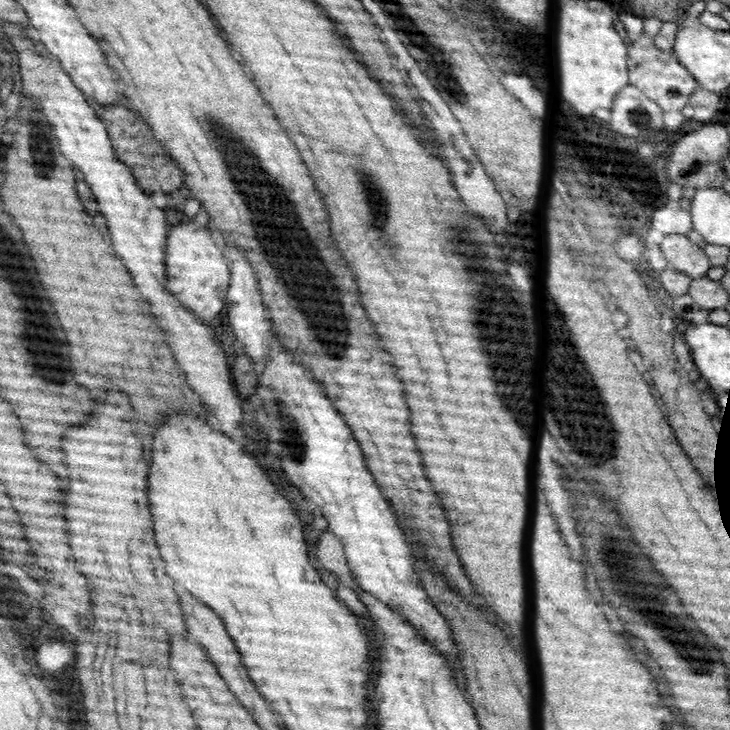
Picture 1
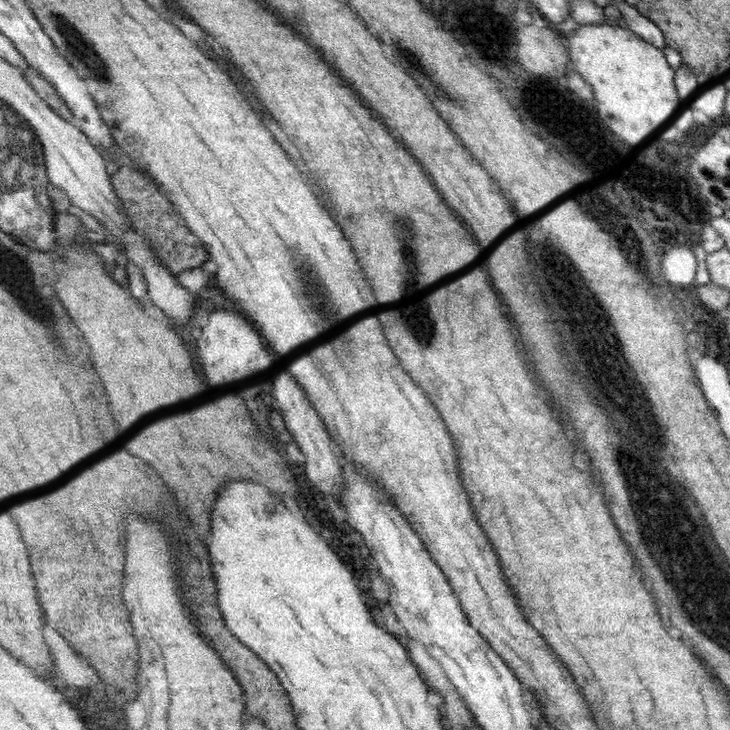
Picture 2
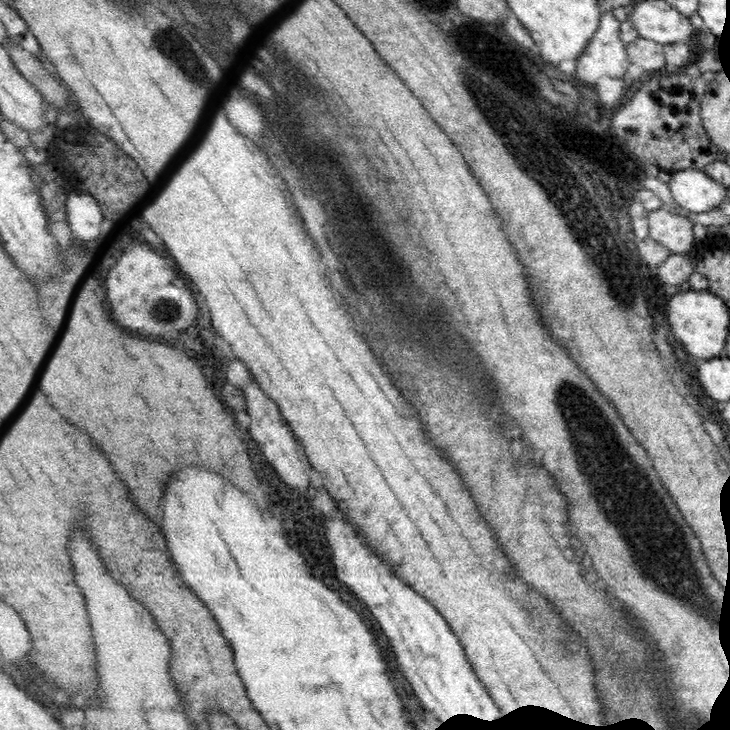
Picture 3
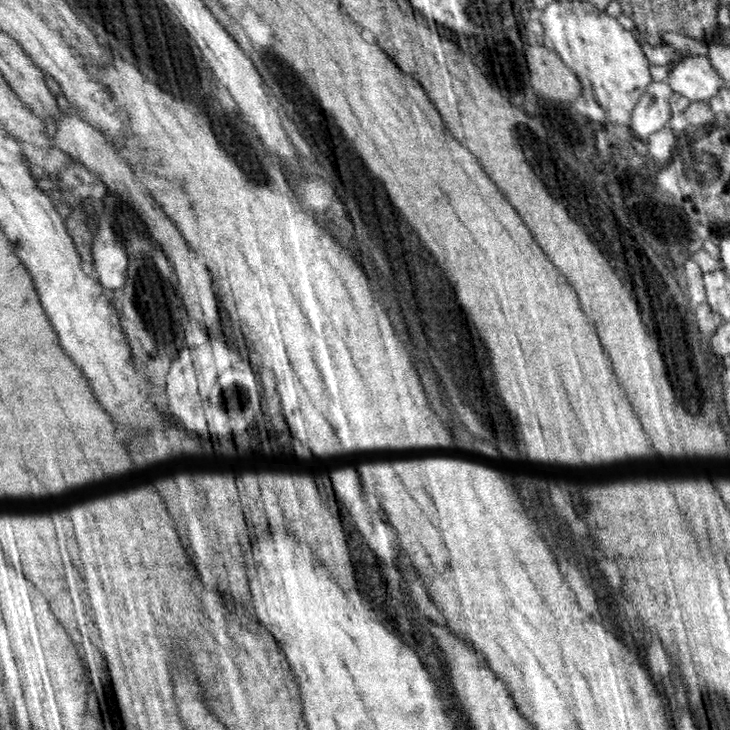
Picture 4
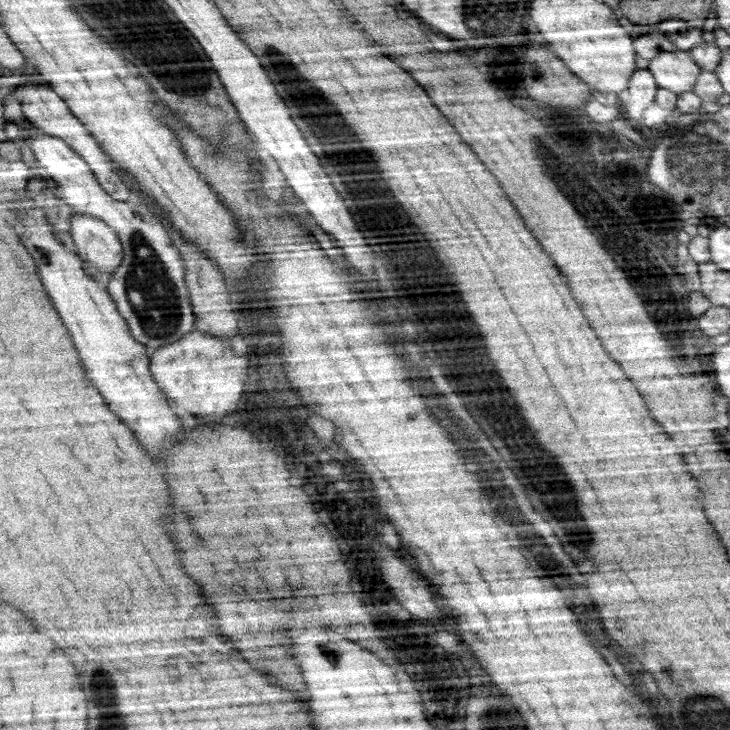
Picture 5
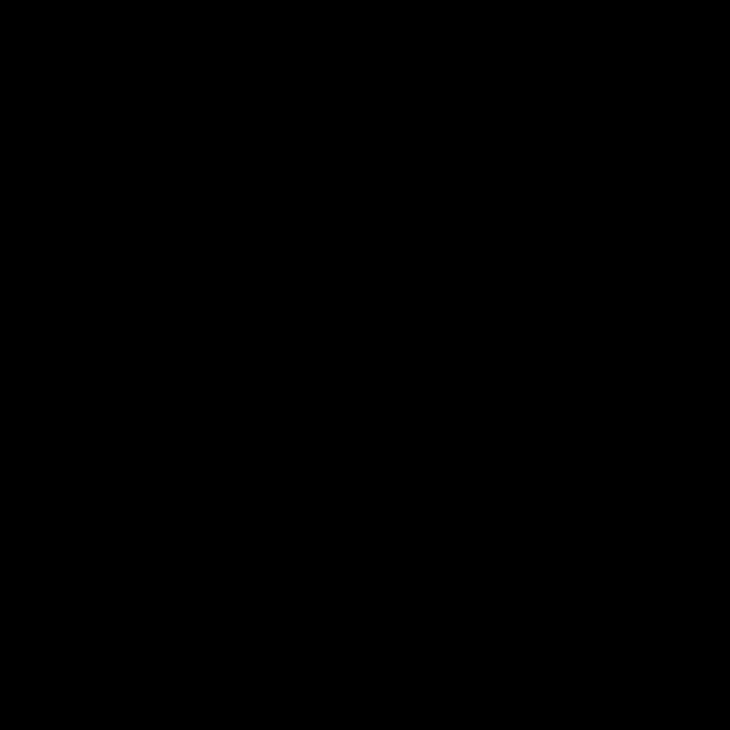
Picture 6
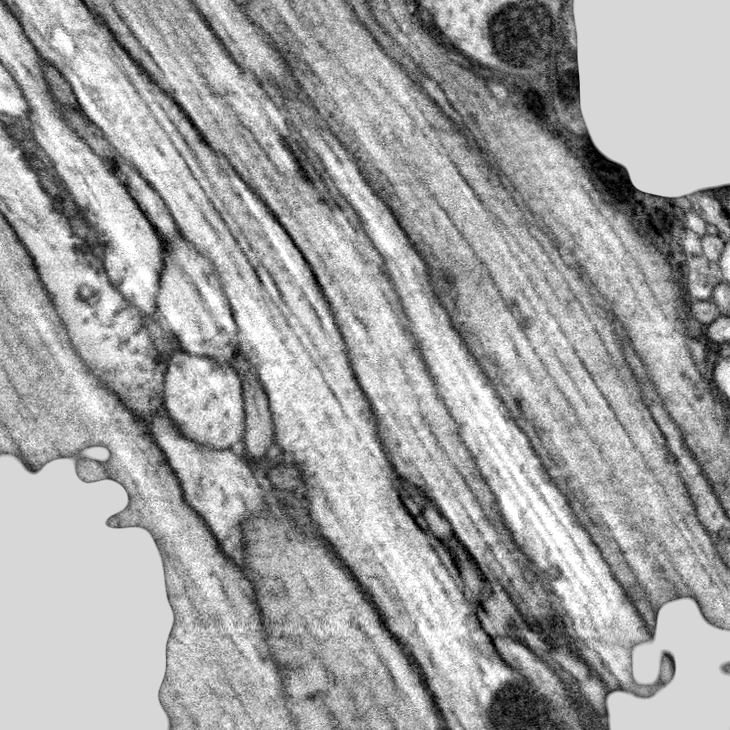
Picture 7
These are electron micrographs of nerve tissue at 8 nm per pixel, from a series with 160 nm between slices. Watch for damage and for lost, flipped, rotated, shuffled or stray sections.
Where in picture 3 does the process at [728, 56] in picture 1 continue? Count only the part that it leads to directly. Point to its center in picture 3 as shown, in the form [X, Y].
[655, 22]

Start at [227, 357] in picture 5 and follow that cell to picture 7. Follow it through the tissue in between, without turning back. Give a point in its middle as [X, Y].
[207, 400]

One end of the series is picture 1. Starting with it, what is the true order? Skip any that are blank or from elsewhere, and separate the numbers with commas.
1, 2, 3, 4, 5, 7

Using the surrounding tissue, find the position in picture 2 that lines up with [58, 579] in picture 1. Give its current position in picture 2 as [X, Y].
[113, 639]

